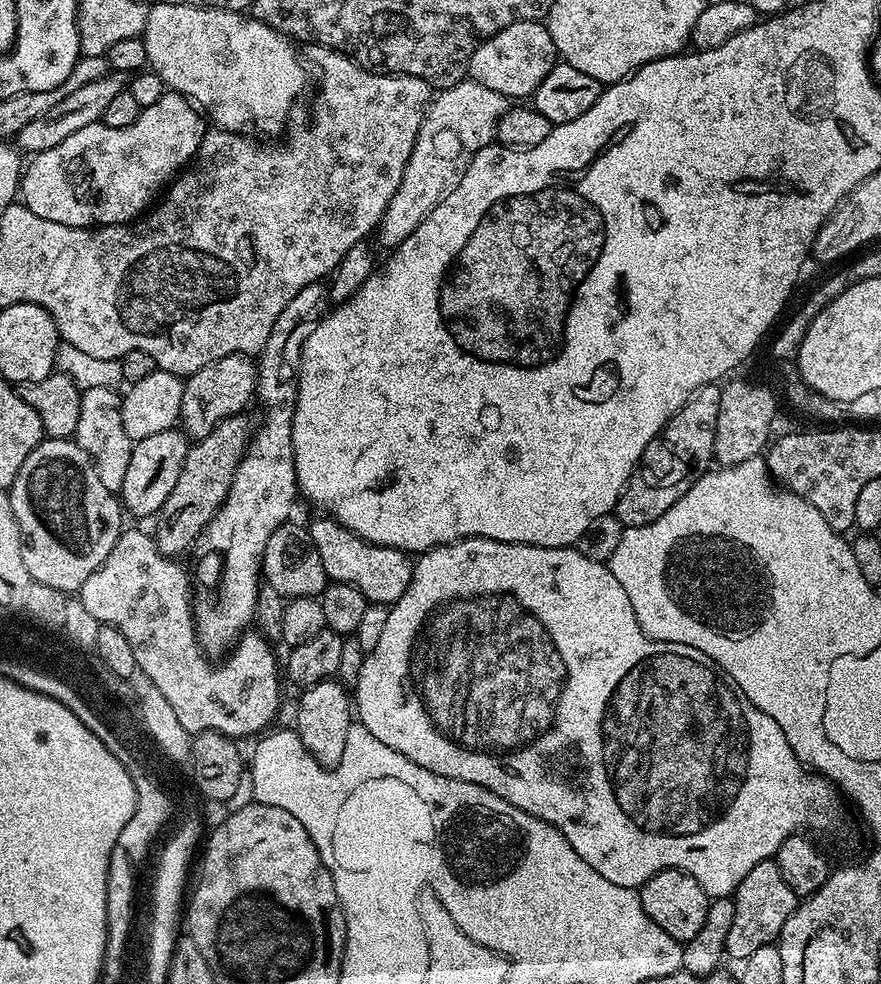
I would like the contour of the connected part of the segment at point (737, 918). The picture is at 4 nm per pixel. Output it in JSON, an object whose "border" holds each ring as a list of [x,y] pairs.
{"border":[[[775,859],[763,860],[742,878],[734,893],[734,923],[730,926],[730,934],[726,934],[724,951],[729,961],[743,962],[759,950],[761,946],[776,944],[780,939],[782,926],[786,926],[786,918],[794,914],[798,897],[790,886],[786,886],[786,878],[782,878],[782,870],[778,870]]]}

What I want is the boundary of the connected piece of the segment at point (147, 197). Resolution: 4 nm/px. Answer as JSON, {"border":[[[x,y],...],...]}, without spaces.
{"border":[[[165,91],[154,106],[140,109],[137,120],[130,126],[115,129],[103,122],[85,126],[53,149],[33,155],[32,165],[23,169],[19,195],[38,218],[50,218],[50,222],[62,222],[62,226],[91,228],[93,225],[127,224],[147,213],[169,181],[195,157],[205,131],[206,120],[201,109],[179,92]]]}

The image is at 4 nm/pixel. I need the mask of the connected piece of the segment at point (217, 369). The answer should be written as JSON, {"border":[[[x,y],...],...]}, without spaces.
{"border":[[[230,354],[226,358],[218,358],[218,362],[210,362],[210,366],[202,366],[202,370],[192,373],[184,380],[182,392],[182,410],[178,421],[185,436],[193,441],[210,434],[221,420],[241,415],[248,403],[253,403],[256,395],[256,370],[258,364],[251,356]]]}

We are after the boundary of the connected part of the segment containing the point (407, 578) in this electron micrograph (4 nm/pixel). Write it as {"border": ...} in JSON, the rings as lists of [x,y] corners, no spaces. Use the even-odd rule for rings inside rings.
{"border":[[[327,514],[317,517],[313,524],[307,525],[307,529],[318,550],[318,558],[322,558],[322,570],[326,570],[329,581],[358,586],[369,604],[391,606],[398,598],[402,598],[402,594],[406,594],[406,586],[410,586],[412,581],[414,563],[409,553],[381,544],[371,544]]]}

